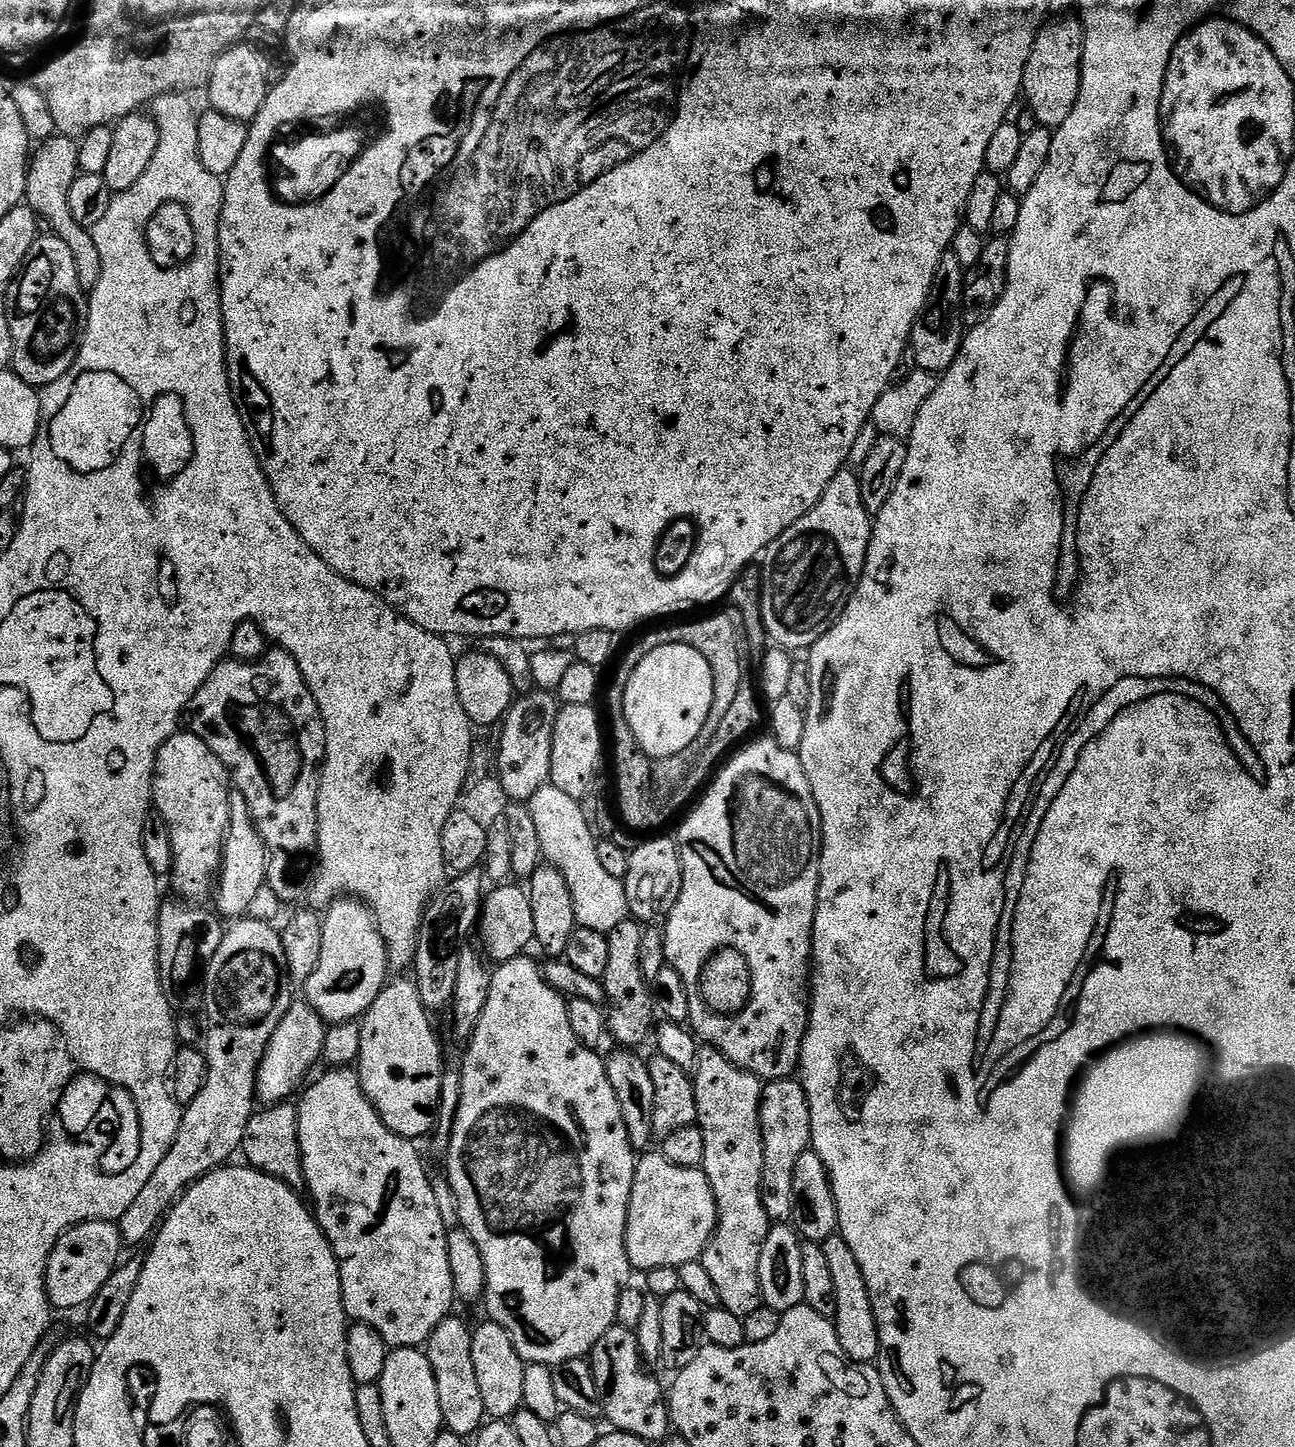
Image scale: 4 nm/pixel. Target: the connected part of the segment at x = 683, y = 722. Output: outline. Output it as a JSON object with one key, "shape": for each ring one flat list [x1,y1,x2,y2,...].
{"shape":[[685,644,658,646,650,654,635,661,636,669,624,680,624,720,630,726,638,746,650,758,679,756,689,751,688,747,699,738,713,715,714,674,710,664,698,650]]}

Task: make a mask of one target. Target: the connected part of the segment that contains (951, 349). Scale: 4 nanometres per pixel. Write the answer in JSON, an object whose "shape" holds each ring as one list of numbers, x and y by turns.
{"shape":[[952,251,944,253,940,259,940,268,936,271,936,282,932,285,932,294,928,298,928,307,920,313,912,328,910,356,917,369,924,369,933,374,947,372,949,366,956,361,960,353,962,337,965,335,964,320,960,317,960,308,966,304,965,269,961,268,958,258]]}

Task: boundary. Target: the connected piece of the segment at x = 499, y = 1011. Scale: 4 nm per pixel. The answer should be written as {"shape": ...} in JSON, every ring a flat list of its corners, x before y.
{"shape":[[525,954,523,956,516,956,512,960,505,960,493,971,492,981,490,982,490,994,486,998,486,1010,482,1010,480,1020,476,1024,476,1029,474,1029,470,1039,467,1041,466,1047,468,1047,468,1053,464,1056,464,1068,461,1067,458,1072,461,1076,461,1102,454,1118,452,1134,446,1141,446,1147,448,1147,448,1173,446,1173,446,1179,449,1186,454,1190,454,1198,458,1198,460,1227,467,1230,470,1238,474,1238,474,1246,478,1246,478,1250,482,1254,484,1273,486,1274,482,1300,483,1303,488,1303,488,1312,492,1315,489,1316,491,1323,502,1326,502,1330,506,1330,506,1334,512,1336,514,1346,525,1362,528,1364,555,1366,562,1362,570,1362,571,1360,587,1357,591,1353,592,1347,598,1342,598,1338,602,1338,602,1334,606,1334,606,1330,610,1330,616,1324,616,1311,618,1310,620,1296,624,1293,624,1289,629,1283,628,1275,633,1275,634,1272,632,1263,628,1261,628,1251,624,1245,624,1237,628,1235,628,1203,630,1202,630,1194,632,1193,632,1183,634,1182,638,1156,631,1146,630,1138,627,1136,626,1122,623,1121,618,1098,615,1097,614,1088,611,1086,610,1079,607,1077,605,1061,602,1059,602,1056,599,1056,601,1053,587,1048,582,1042,578,1042,574,1030,570,1030,570,1018,568,1017,568,1006,565,997,555,992,544,981,541,965,539,963,536,965,530,957,531,955]]}

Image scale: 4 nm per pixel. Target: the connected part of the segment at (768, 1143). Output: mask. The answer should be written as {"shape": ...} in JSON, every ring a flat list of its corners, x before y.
{"shape":[[799,1079,774,1080,764,1084,764,1096,760,1100,760,1129,764,1143,764,1185,762,1206,766,1206,769,1221,788,1222,798,1211,794,1194,794,1165,812,1142,810,1130,810,1106]]}

